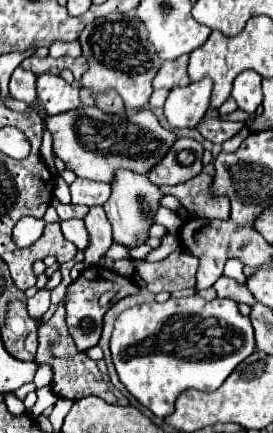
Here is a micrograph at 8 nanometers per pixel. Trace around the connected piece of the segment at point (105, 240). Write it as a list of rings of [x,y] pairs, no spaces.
[[[100,205],[90,207],[88,215],[84,217],[84,223],[86,223],[88,235],[90,235],[90,243],[84,251],[84,263],[86,263],[86,267],[94,267],[94,265],[98,265],[104,251],[114,243],[112,227]]]

